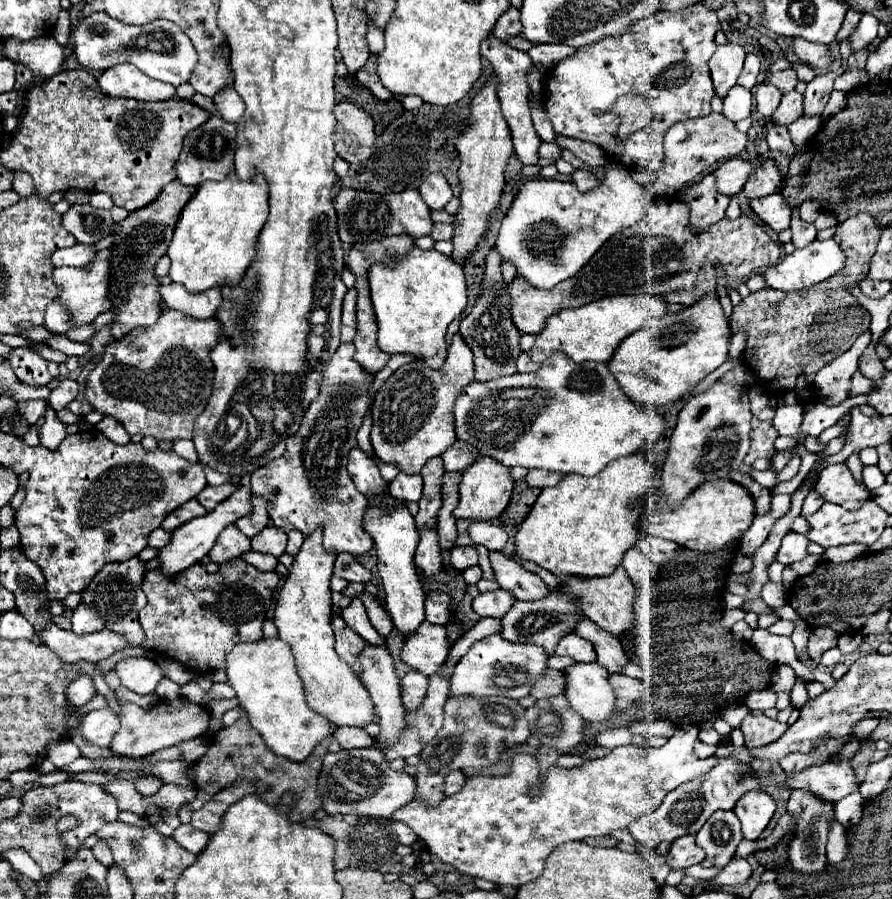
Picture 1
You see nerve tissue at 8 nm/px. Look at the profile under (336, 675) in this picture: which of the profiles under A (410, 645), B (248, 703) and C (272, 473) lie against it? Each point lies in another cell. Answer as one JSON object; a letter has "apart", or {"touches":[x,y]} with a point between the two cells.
{"A":"apart","B":{"touches":[302,684]},"C":{"touches":[322,539]}}

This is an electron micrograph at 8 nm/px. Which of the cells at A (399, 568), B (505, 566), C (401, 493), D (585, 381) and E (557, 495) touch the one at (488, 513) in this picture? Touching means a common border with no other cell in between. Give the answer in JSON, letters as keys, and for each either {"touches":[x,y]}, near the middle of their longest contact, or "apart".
{"A":"apart","B":"apart","C":"apart","D":{"touches":[497,460]},"E":"apart"}

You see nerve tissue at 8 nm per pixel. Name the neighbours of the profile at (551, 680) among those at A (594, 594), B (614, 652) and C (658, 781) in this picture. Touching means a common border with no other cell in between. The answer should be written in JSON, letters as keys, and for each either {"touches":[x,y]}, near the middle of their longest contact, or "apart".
{"A":"apart","B":"apart","C":"apart"}

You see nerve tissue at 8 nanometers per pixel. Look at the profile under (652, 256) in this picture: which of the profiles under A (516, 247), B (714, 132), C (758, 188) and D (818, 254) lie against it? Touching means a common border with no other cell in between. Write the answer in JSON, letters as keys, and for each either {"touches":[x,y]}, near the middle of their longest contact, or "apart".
{"A":{"touches":[589,259]},"B":{"touches":[664,195]},"C":"apart","D":{"touches":[773,264]}}

